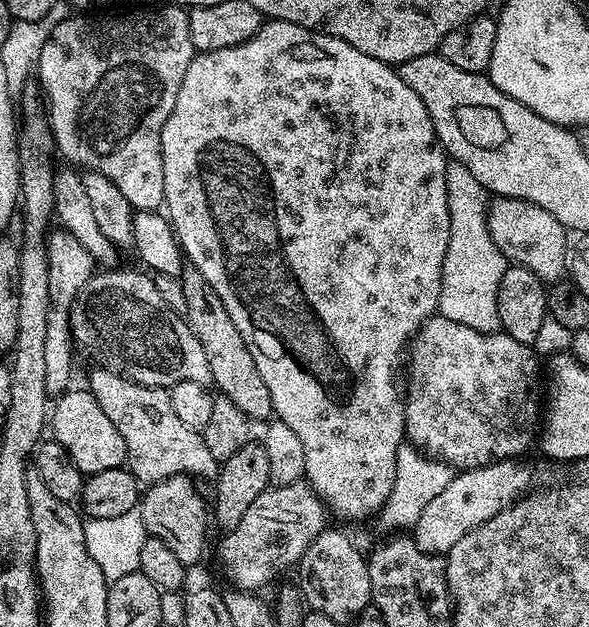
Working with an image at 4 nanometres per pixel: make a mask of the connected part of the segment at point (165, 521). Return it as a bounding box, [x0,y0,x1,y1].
[139,475,211,565]

